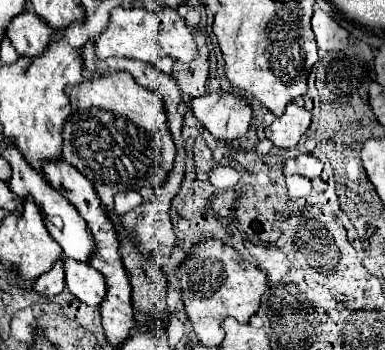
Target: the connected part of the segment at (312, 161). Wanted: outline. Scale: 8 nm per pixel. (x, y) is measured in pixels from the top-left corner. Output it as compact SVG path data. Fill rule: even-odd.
M298 155L294 159L288 159L284 165L284 173L296 173L304 175L308 179L316 179L322 173L322 161L314 155Z

